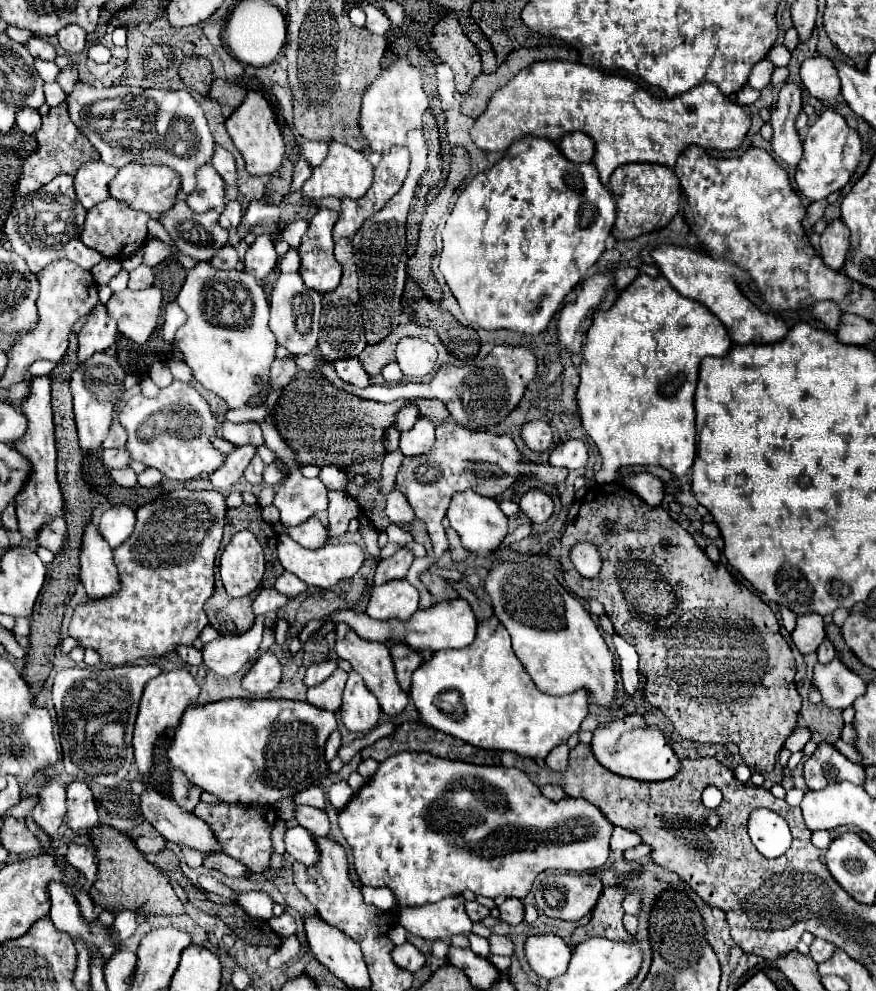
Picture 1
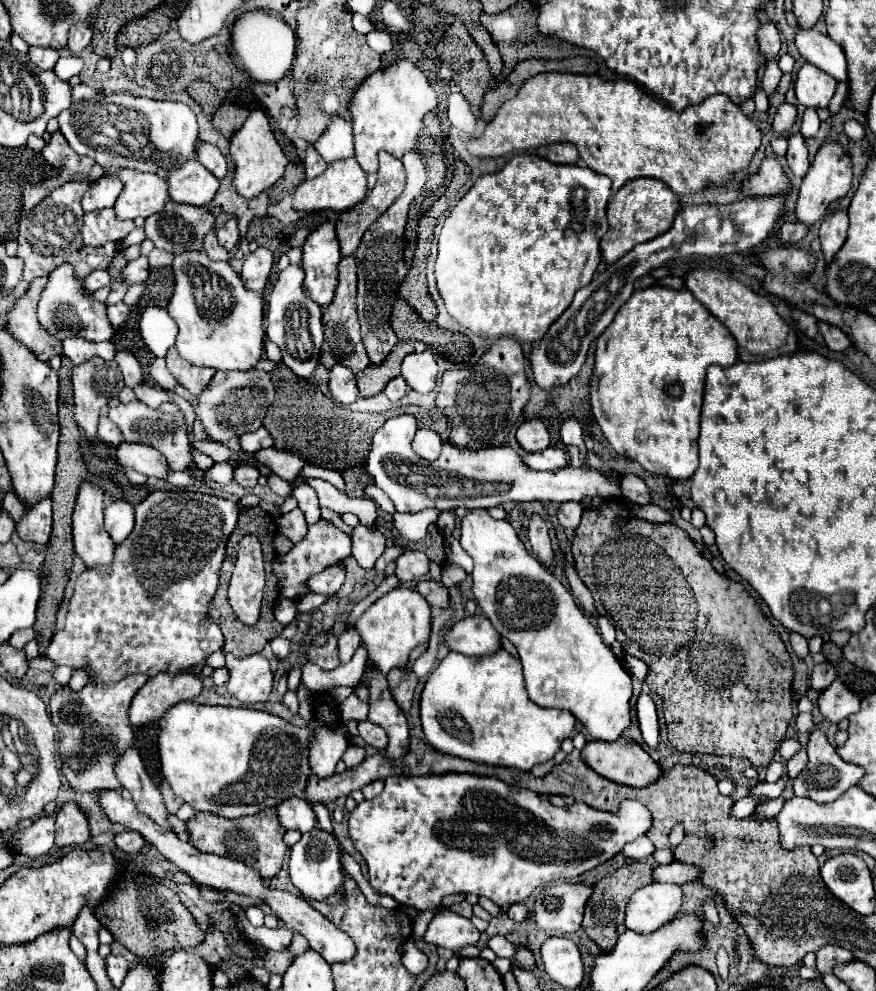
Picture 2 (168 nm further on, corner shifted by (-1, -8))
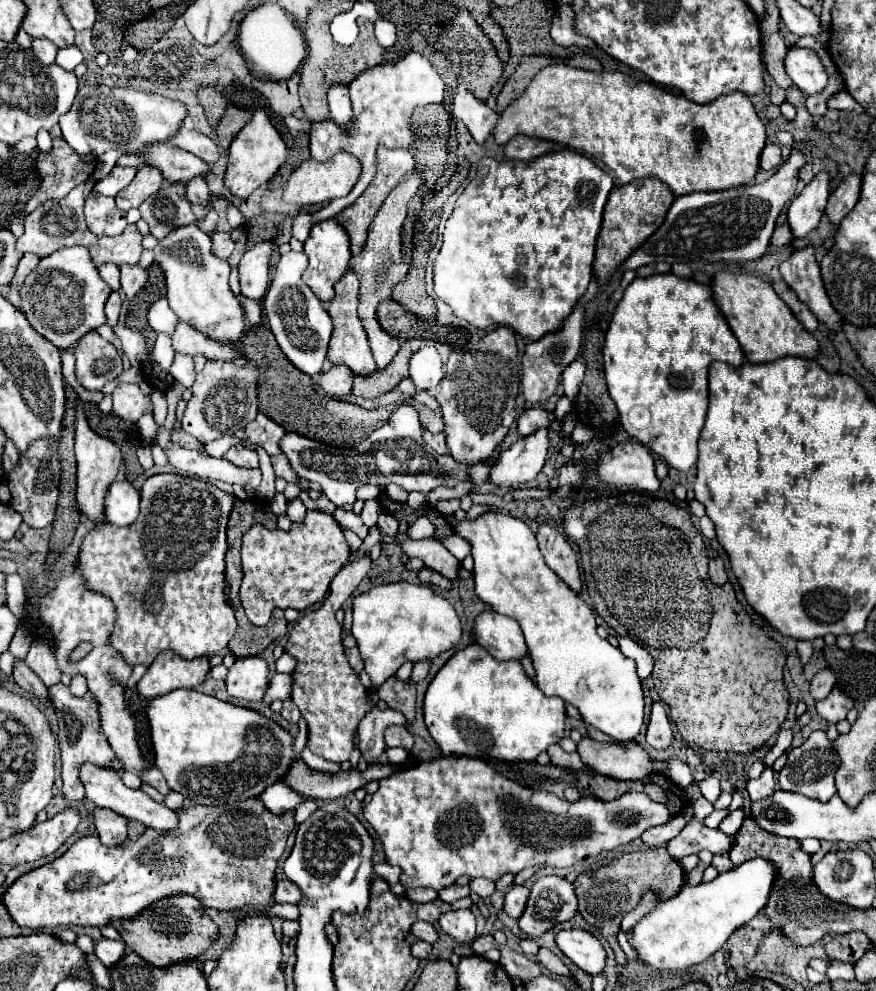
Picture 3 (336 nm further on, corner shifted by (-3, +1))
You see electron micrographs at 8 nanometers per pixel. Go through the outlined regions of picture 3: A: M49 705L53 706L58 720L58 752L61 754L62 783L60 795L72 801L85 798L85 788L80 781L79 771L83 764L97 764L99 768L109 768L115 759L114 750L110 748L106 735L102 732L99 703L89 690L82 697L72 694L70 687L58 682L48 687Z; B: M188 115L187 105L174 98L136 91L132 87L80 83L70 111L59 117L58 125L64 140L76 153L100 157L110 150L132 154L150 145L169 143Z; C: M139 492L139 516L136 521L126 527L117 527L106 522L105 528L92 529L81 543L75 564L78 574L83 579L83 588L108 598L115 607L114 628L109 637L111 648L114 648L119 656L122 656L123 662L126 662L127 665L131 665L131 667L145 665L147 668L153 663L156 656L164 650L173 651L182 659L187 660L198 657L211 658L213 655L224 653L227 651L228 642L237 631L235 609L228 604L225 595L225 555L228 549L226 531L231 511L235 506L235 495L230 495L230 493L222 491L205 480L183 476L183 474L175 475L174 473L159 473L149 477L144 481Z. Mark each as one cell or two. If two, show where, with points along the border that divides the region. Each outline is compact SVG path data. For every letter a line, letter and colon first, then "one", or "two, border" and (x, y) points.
A: one
B: one
C: one

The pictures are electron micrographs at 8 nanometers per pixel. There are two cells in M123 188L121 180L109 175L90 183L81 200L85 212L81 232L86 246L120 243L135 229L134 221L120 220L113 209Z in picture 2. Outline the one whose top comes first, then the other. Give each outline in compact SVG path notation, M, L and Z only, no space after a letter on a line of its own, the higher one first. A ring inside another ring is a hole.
M109 175L90 183L90 187L88 187L81 200L84 212L113 208L123 188L124 185L122 185L121 180L112 178Z
M113 208L85 212L81 226L83 243L91 247L102 247L108 242L120 243L134 229L134 221L120 220Z

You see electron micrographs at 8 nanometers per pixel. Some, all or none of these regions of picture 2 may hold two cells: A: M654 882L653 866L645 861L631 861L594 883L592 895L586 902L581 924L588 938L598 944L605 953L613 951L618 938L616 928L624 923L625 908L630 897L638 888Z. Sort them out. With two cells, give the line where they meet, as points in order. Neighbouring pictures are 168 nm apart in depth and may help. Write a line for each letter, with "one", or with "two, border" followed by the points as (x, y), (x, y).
A: one

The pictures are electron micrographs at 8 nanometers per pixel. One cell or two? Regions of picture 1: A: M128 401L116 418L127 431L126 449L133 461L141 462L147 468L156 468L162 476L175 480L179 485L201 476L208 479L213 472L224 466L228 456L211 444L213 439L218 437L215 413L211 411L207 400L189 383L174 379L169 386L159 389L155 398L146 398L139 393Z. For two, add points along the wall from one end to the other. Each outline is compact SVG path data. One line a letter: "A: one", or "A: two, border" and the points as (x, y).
A: one

